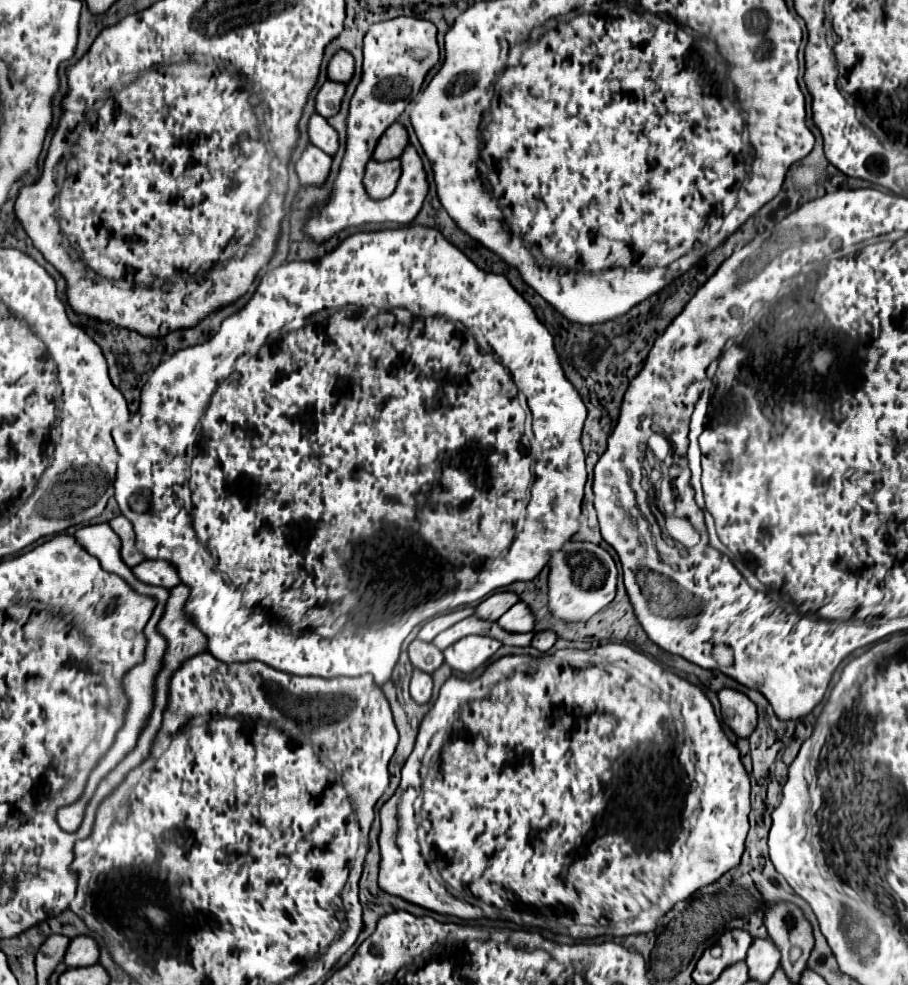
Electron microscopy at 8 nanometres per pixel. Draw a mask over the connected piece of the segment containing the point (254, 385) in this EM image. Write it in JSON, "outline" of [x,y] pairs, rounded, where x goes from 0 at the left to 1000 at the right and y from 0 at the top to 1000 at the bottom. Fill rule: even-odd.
{"outline":[[[450,228],[450,230],[420,232],[420,235],[409,235],[409,237],[391,237],[391,239],[382,241],[380,245],[376,245],[367,255],[358,257],[351,263],[351,273],[349,273],[349,265],[320,265],[320,267],[314,267],[314,269],[309,269],[305,273],[294,275],[290,279],[281,299],[272,306],[272,310],[265,316],[257,318],[254,322],[250,322],[246,326],[246,330],[243,330],[243,334],[241,334],[241,338],[237,342],[232,342],[230,346],[226,346],[221,350],[213,350],[213,352],[206,352],[202,356],[195,356],[191,362],[180,366],[166,379],[164,387],[160,389],[160,393],[155,397],[153,417],[142,425],[140,436],[124,436],[124,446],[127,446],[129,458],[131,458],[129,486],[127,486],[127,505],[129,505],[133,521],[142,529],[146,529],[149,541],[153,543],[151,545],[153,547],[151,553],[153,553],[155,561],[162,568],[184,568],[186,572],[191,572],[195,576],[195,580],[197,580],[199,590],[210,596],[210,606],[208,606],[204,618],[213,626],[215,635],[230,649],[230,661],[232,661],[235,667],[239,667],[241,671],[250,671],[250,673],[287,671],[287,673],[294,673],[294,675],[298,675],[298,677],[303,677],[307,681],[323,683],[323,685],[347,685],[347,687],[378,687],[380,685],[380,687],[395,687],[395,685],[402,685],[402,683],[409,683],[413,687],[413,693],[422,695],[424,691],[428,691],[428,687],[433,683],[433,677],[437,675],[442,653],[446,651],[450,641],[455,641],[457,635],[461,635],[461,632],[466,632],[470,628],[477,628],[483,622],[499,620],[506,614],[525,612],[525,610],[534,608],[543,598],[563,594],[567,590],[585,590],[585,588],[589,588],[596,582],[596,578],[605,572],[607,561],[616,559],[622,553],[622,549],[627,549],[638,539],[642,494],[644,494],[644,488],[646,488],[644,462],[642,462],[642,454],[640,454],[640,436],[642,436],[644,423],[646,423],[646,415],[644,415],[638,399],[633,397],[633,393],[620,381],[620,375],[616,371],[616,362],[613,362],[611,352],[609,352],[607,338],[600,334],[600,330],[594,328],[594,324],[591,324],[589,316],[585,314],[585,310],[563,291],[563,287],[554,279],[530,275],[512,257],[508,257],[499,247],[494,247],[486,239],[483,232],[477,232],[477,230]],[[523,340],[534,342],[534,346],[550,360],[552,366],[547,364],[547,360],[543,360],[543,356],[539,356],[539,352],[534,352],[534,348],[530,348],[530,342],[523,342]],[[572,407],[577,407],[577,413],[585,415],[585,421],[587,421],[587,446],[585,446],[585,450],[578,450],[578,446],[576,446],[578,444],[578,434],[576,434],[578,417],[574,415]],[[472,413],[477,413],[481,417],[479,423],[494,423],[494,427],[481,427],[481,431],[477,431],[477,427],[479,427],[477,419],[479,417],[472,415]],[[384,547],[387,547],[387,582],[384,582]]]}

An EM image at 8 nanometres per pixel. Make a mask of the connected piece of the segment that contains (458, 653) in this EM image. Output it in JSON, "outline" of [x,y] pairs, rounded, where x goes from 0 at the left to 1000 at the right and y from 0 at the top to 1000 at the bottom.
{"outline":[[[517,645],[512,649],[506,649],[497,657],[492,657],[490,673],[508,683],[521,683],[525,677],[530,677],[547,659],[552,657],[550,651],[543,647],[530,647],[530,645]]]}

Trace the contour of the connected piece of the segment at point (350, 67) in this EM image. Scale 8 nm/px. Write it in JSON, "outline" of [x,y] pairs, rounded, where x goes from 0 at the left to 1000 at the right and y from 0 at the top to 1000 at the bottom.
{"outline":[[[373,52],[365,60],[362,70],[360,70],[360,76],[365,82],[380,84],[380,86],[389,80],[389,74],[391,74],[391,62],[389,62],[389,56],[382,52]]]}

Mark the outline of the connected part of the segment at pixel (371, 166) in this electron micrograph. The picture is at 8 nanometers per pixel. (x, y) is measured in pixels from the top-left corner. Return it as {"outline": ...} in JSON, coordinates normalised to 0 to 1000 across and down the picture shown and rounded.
{"outline":[[[409,161],[404,165],[404,176],[402,176],[402,192],[411,202],[424,202],[428,200],[437,184],[442,180],[442,163],[439,161],[428,161],[428,163],[413,163]]]}

